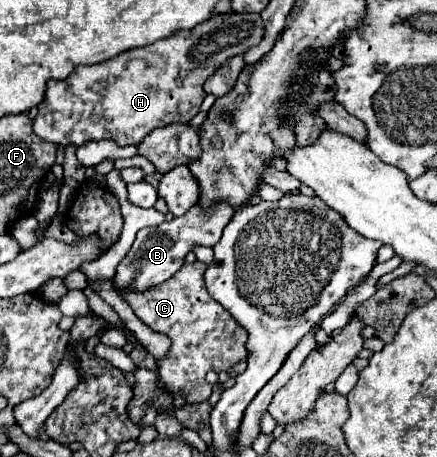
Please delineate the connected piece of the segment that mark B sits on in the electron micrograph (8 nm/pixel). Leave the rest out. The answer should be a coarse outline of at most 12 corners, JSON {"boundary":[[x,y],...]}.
{"boundary":[[198,203],[138,231],[114,287],[170,279],[196,245],[214,247],[236,209]]}

